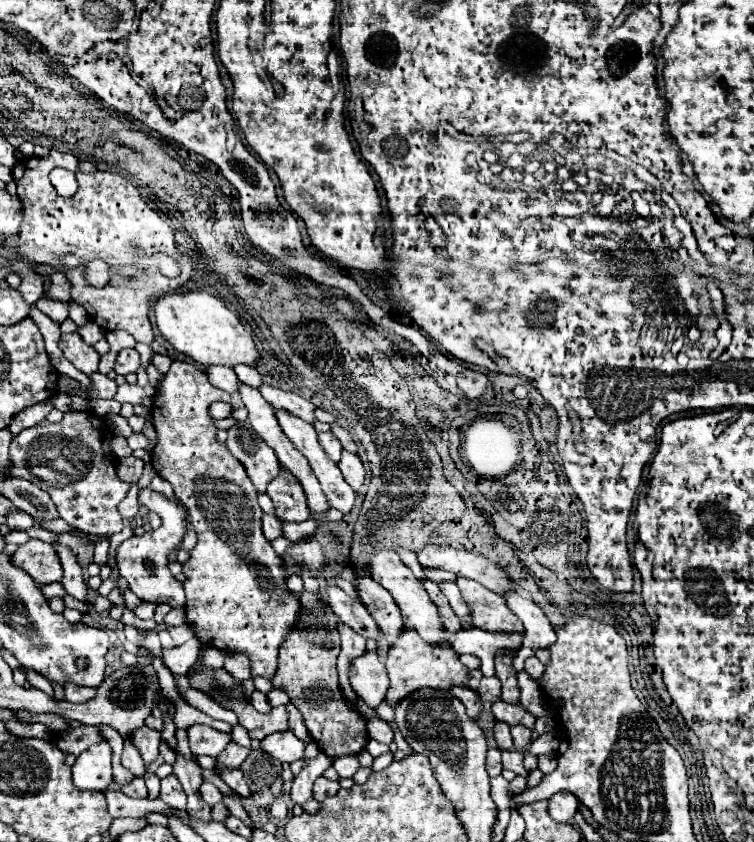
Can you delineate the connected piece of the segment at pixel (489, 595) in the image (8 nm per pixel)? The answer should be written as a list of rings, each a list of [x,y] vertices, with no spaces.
[[[458,576],[458,588],[462,598],[468,602],[474,614],[474,626],[482,630],[504,630],[504,632],[524,632],[522,622],[508,610],[502,596],[494,594],[492,590],[476,584],[474,580]]]

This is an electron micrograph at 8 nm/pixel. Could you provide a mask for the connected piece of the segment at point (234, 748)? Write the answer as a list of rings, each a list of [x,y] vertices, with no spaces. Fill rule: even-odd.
[[[232,740],[228,748],[224,748],[224,752],[220,752],[220,756],[216,758],[216,766],[218,768],[240,768],[240,764],[248,758],[250,752],[252,748],[244,748]]]

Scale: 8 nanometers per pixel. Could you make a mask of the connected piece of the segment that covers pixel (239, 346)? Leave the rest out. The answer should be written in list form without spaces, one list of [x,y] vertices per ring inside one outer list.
[[[184,292],[166,294],[156,300],[156,326],[160,334],[182,354],[190,356],[202,366],[222,364],[234,368],[236,364],[256,364],[258,350],[254,340],[240,324],[238,316],[230,312],[222,300],[208,292]]]

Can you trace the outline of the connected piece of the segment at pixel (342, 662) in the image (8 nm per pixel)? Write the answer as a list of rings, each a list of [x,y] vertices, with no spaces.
[[[340,622],[340,638],[342,638],[342,650],[340,650],[340,656],[338,656],[340,688],[346,696],[346,700],[356,702],[356,694],[354,694],[350,682],[348,682],[348,666],[356,656],[360,656],[360,652],[366,650],[366,640],[358,632],[352,632],[352,628],[348,628],[348,624],[344,624],[344,622]]]

